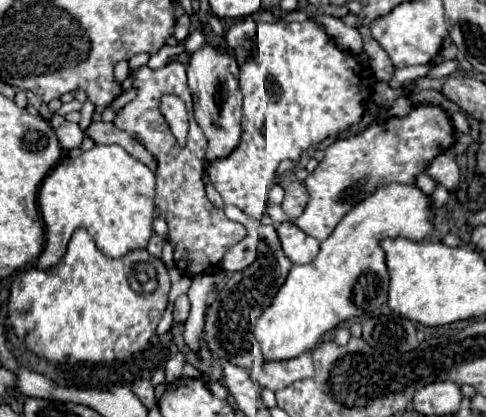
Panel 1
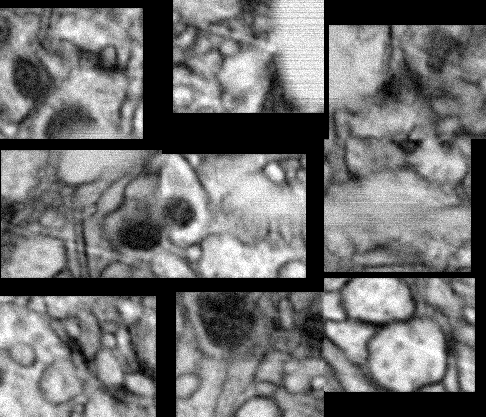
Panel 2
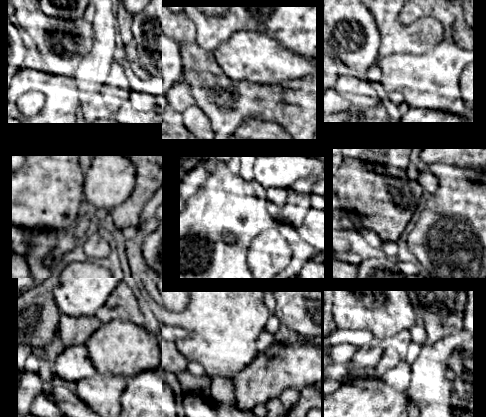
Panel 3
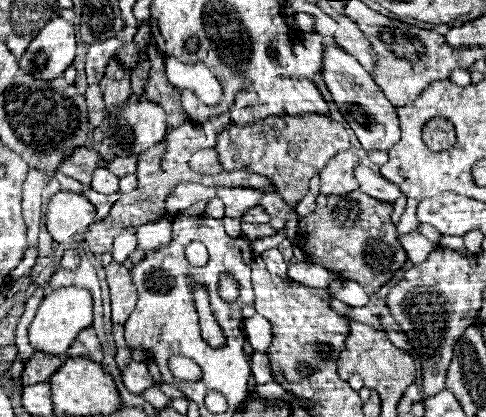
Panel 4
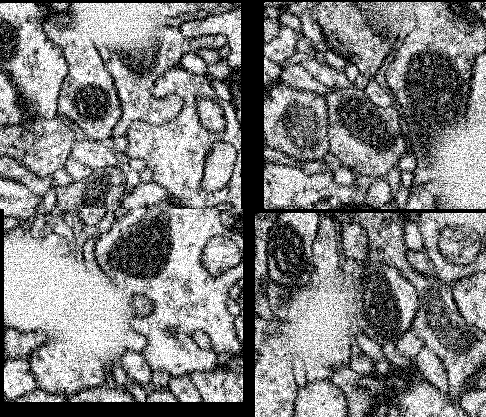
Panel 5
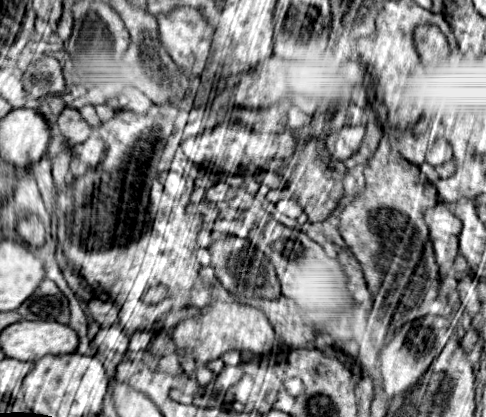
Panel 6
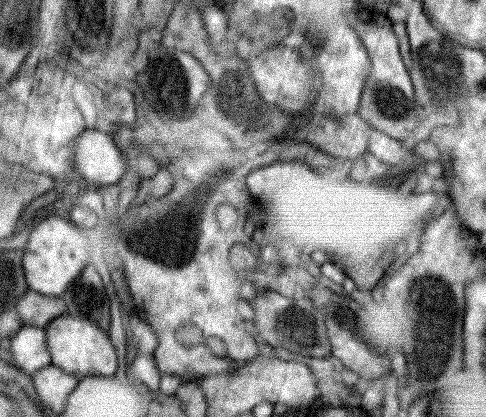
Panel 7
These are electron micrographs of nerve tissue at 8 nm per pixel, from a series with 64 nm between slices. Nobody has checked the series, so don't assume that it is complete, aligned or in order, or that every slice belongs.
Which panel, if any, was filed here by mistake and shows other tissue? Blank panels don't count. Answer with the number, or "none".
1

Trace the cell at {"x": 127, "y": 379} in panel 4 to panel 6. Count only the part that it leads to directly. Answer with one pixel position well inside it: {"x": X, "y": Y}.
{"x": 108, "y": 340}

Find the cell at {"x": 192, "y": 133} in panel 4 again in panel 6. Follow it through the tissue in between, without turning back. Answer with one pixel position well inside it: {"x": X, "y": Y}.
{"x": 99, "y": 95}

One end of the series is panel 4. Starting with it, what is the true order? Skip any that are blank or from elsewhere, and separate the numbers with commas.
4, 2, 3, 5, 7, 6

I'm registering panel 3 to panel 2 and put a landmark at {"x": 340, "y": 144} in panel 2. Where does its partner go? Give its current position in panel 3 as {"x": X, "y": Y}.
{"x": 191, "y": 29}

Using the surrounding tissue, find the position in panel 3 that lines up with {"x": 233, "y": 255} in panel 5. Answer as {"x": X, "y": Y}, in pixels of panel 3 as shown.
{"x": 281, "y": 246}

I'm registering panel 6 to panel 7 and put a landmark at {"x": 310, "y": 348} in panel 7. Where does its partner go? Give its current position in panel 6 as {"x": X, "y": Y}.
{"x": 261, "y": 289}

